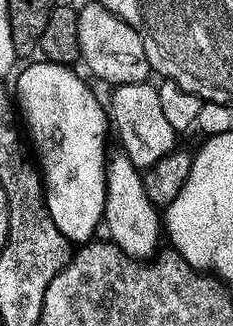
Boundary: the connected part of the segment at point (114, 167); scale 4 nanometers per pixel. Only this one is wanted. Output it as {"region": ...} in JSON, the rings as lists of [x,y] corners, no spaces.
{"region":[[[117,153],[117,158],[107,163],[108,167],[108,195],[104,205],[102,219],[103,229],[108,229],[107,237],[126,256],[148,260],[161,249],[162,243],[162,214],[154,204],[144,195],[144,180],[141,171],[123,153]]]}

